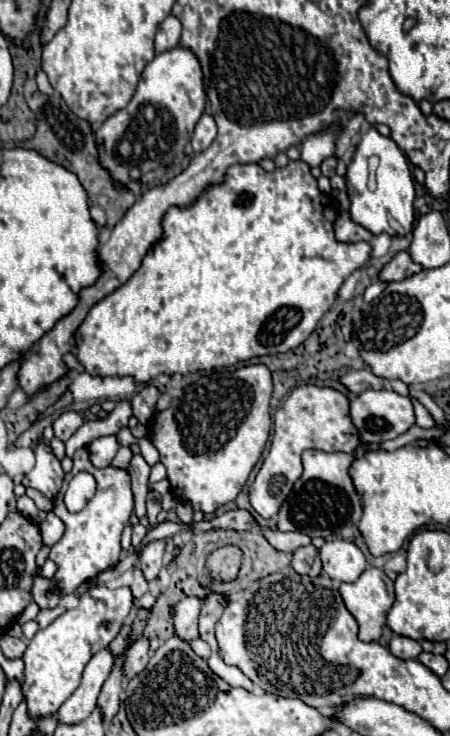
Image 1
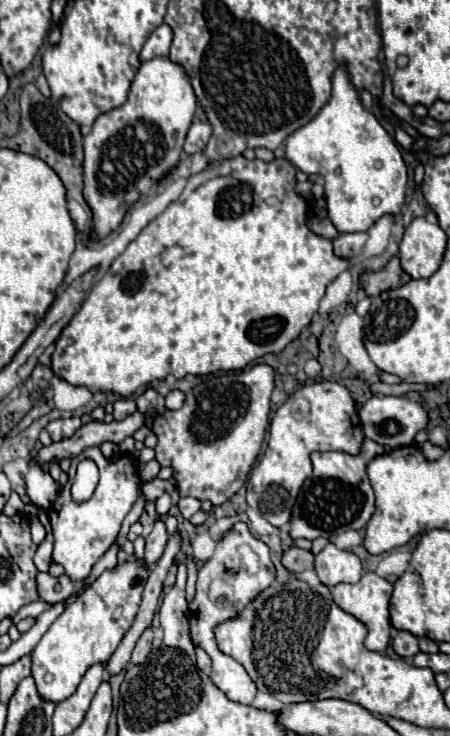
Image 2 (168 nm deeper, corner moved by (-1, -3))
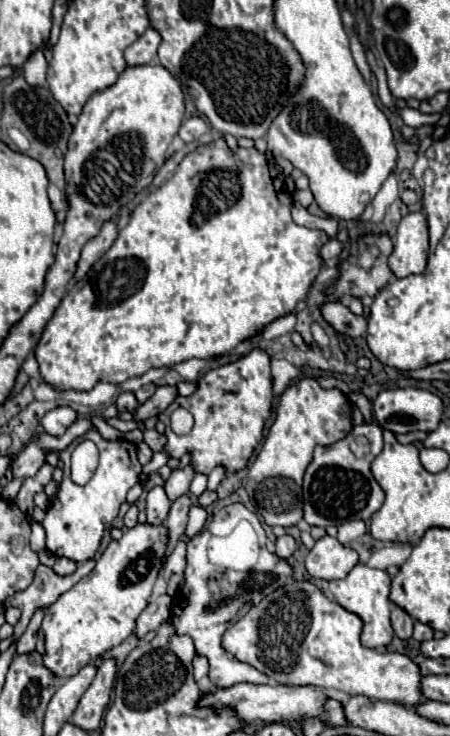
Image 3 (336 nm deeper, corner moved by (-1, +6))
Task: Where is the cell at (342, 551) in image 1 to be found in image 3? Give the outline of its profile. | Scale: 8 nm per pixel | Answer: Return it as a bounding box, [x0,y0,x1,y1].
[305,535,359,579]

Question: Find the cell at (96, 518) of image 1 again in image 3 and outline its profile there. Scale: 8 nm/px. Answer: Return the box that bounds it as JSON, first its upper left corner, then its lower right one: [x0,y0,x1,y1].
[41,431,141,561]

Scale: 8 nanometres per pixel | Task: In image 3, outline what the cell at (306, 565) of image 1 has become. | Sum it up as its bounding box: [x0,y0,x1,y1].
[275,535,295,559]

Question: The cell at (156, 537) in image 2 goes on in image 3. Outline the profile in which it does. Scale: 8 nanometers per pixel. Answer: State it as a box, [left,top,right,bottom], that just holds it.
[147,487,171,525]

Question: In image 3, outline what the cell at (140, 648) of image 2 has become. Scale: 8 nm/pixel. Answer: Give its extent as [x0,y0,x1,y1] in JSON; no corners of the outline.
[135,595,171,639]

